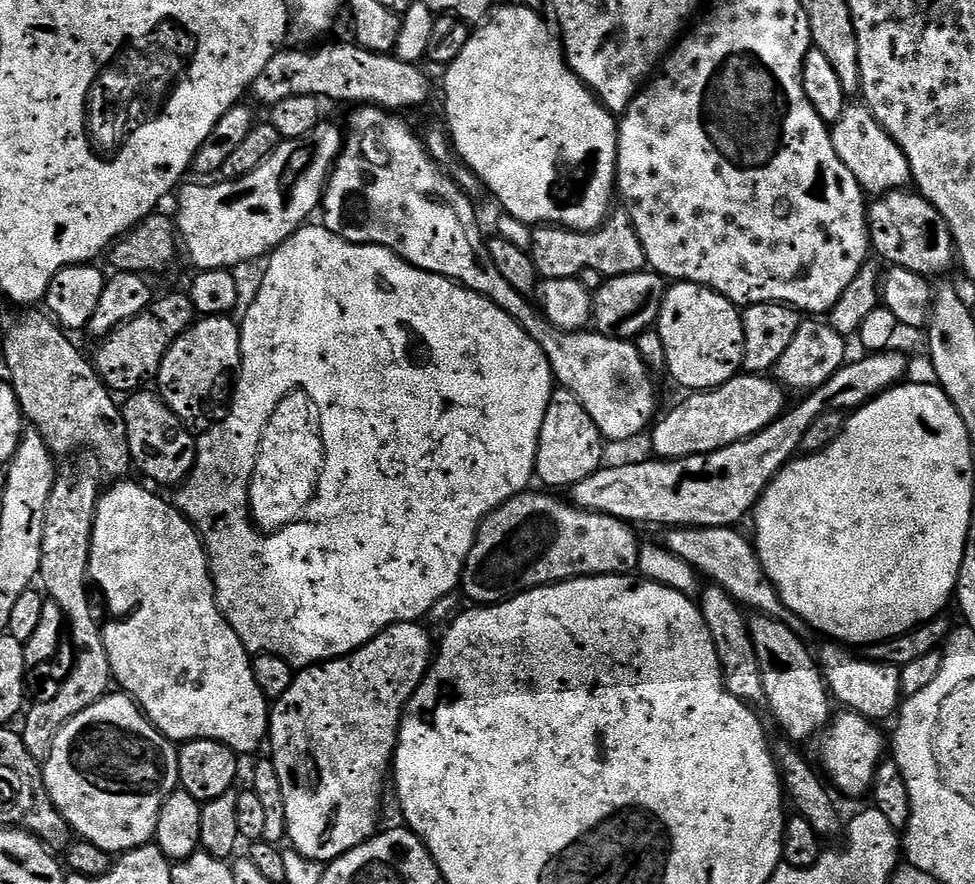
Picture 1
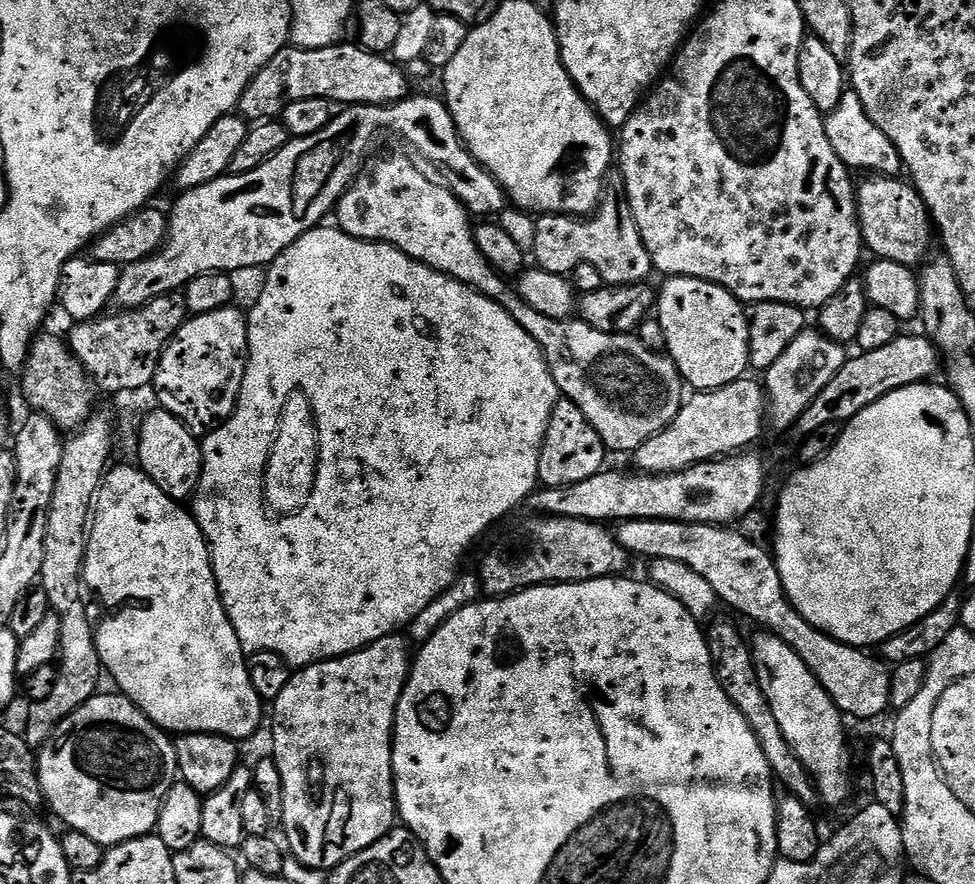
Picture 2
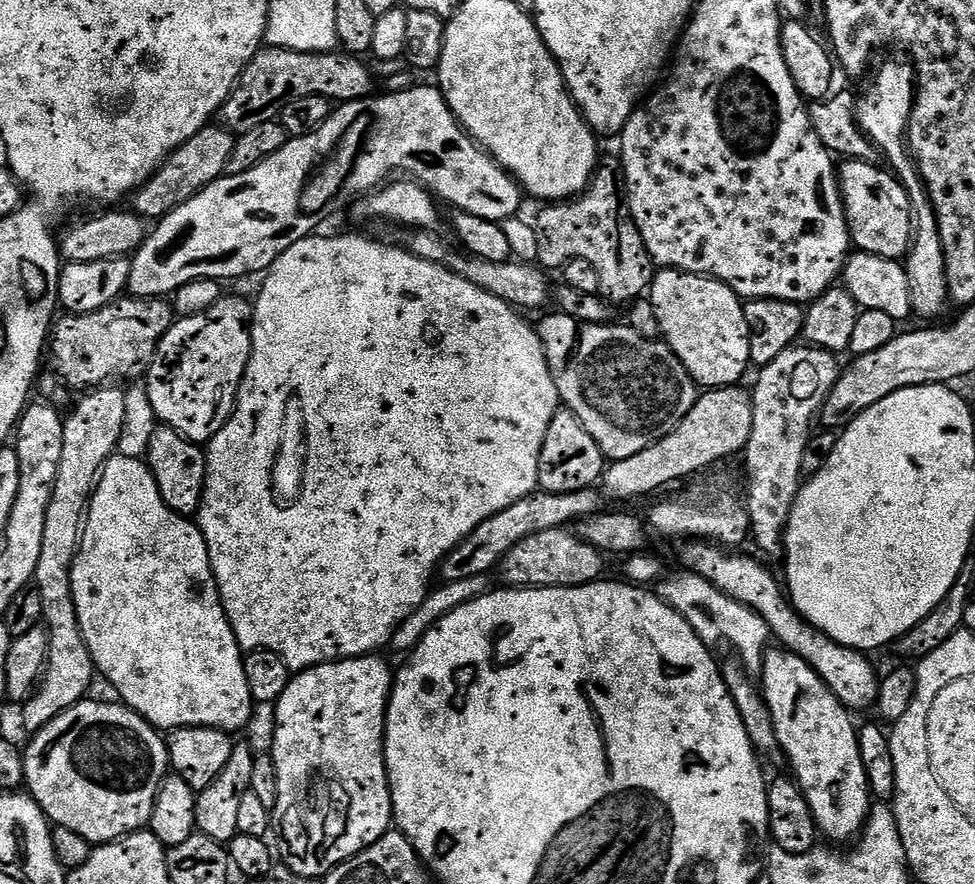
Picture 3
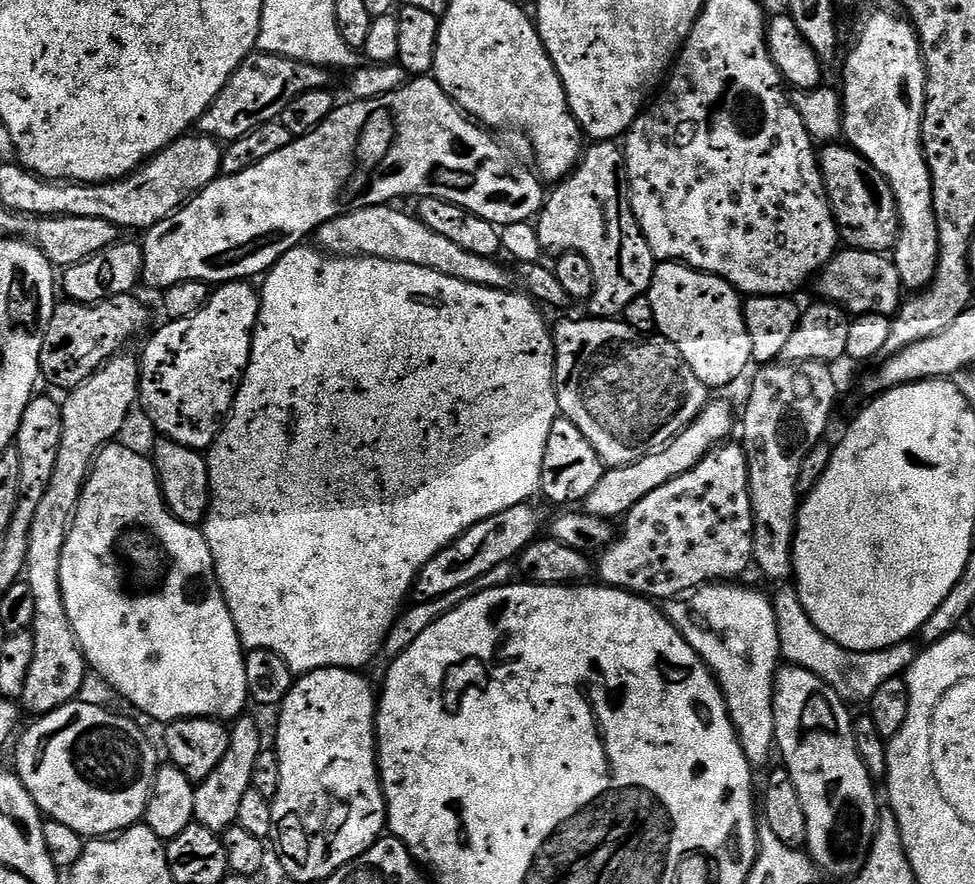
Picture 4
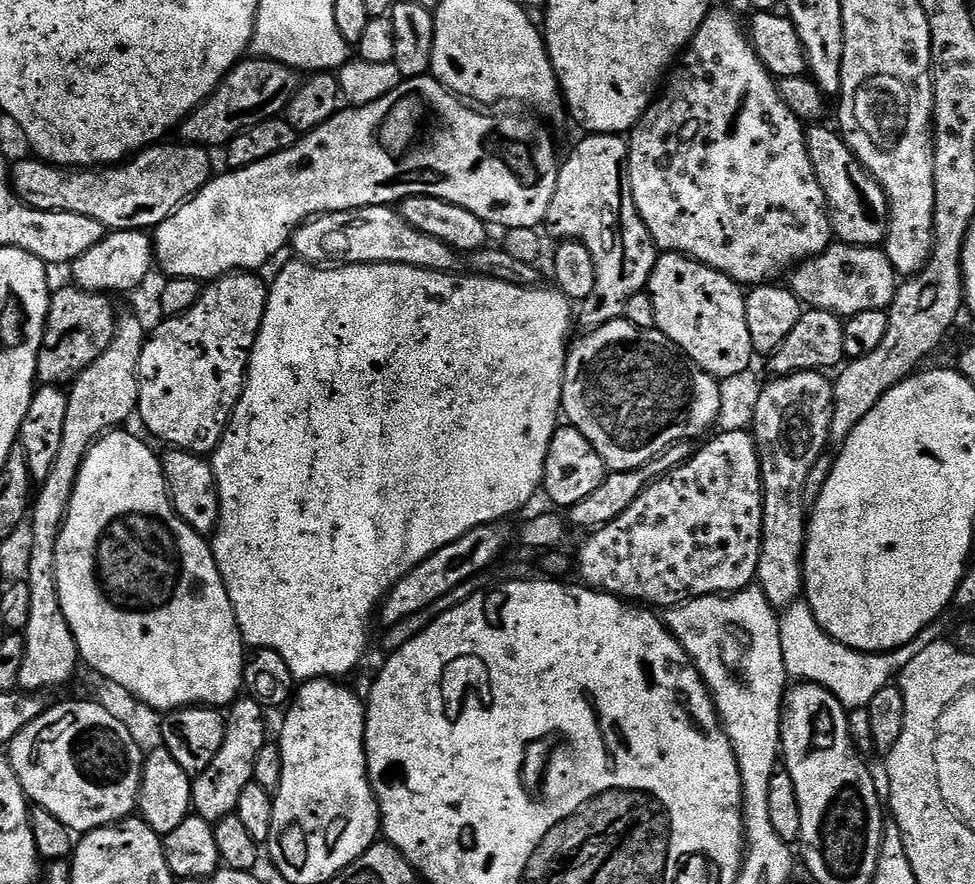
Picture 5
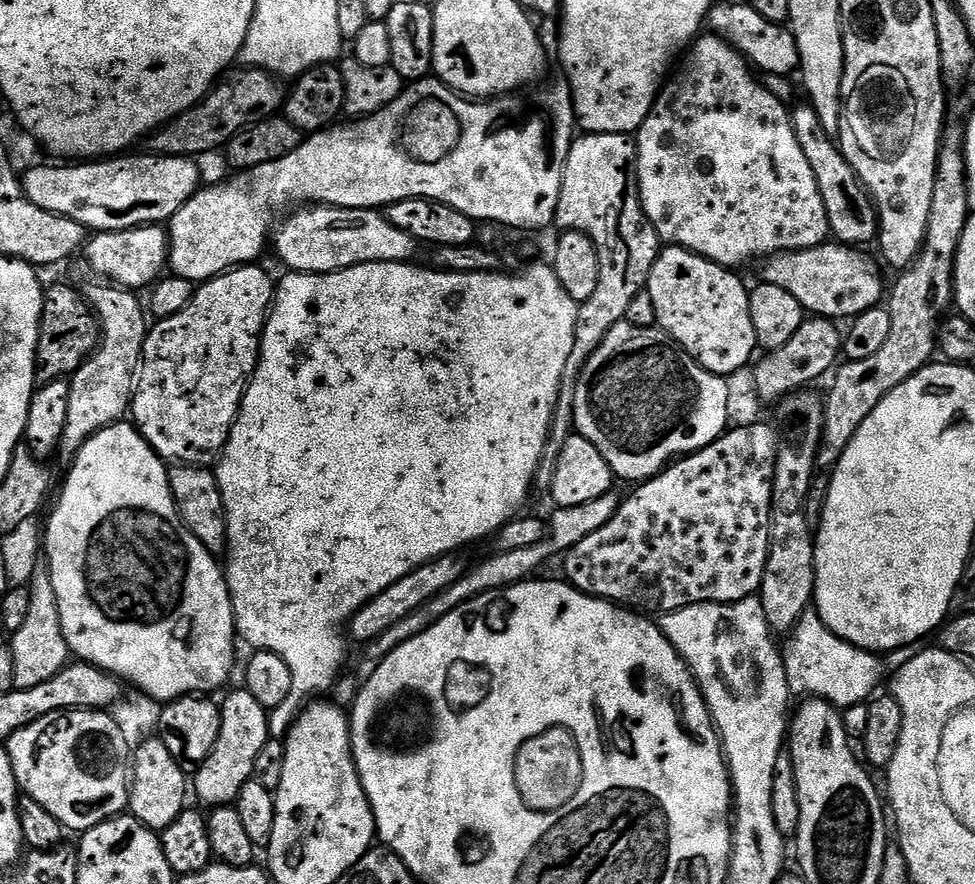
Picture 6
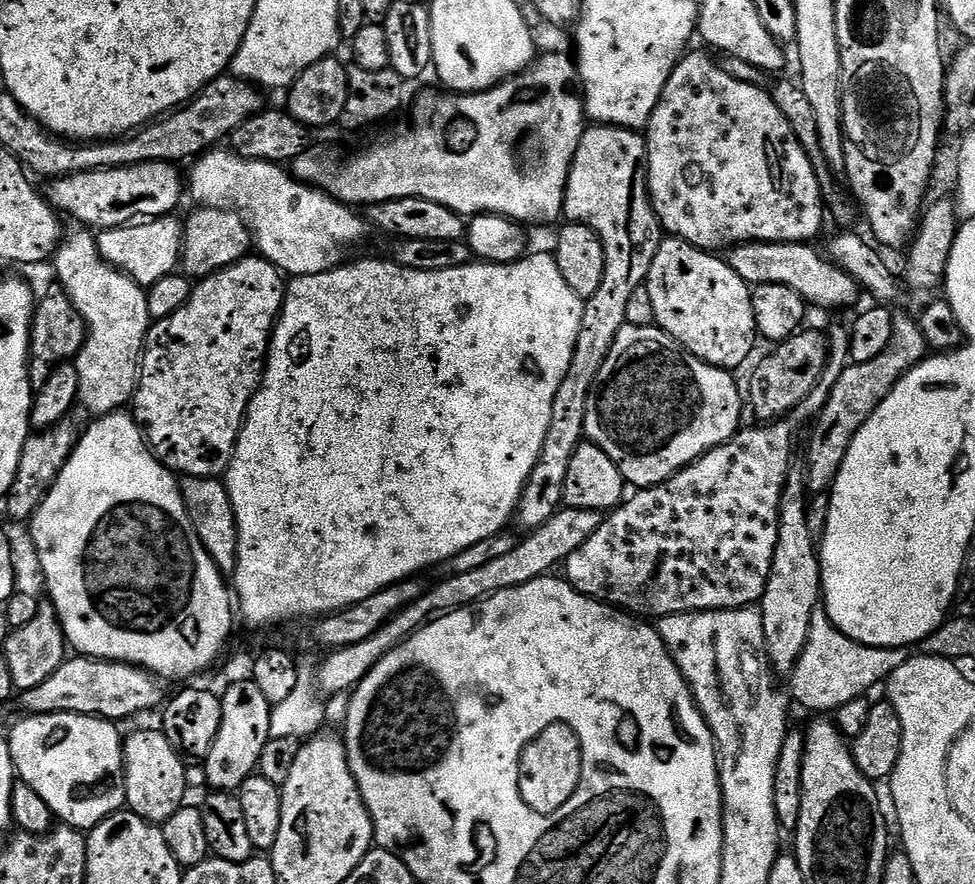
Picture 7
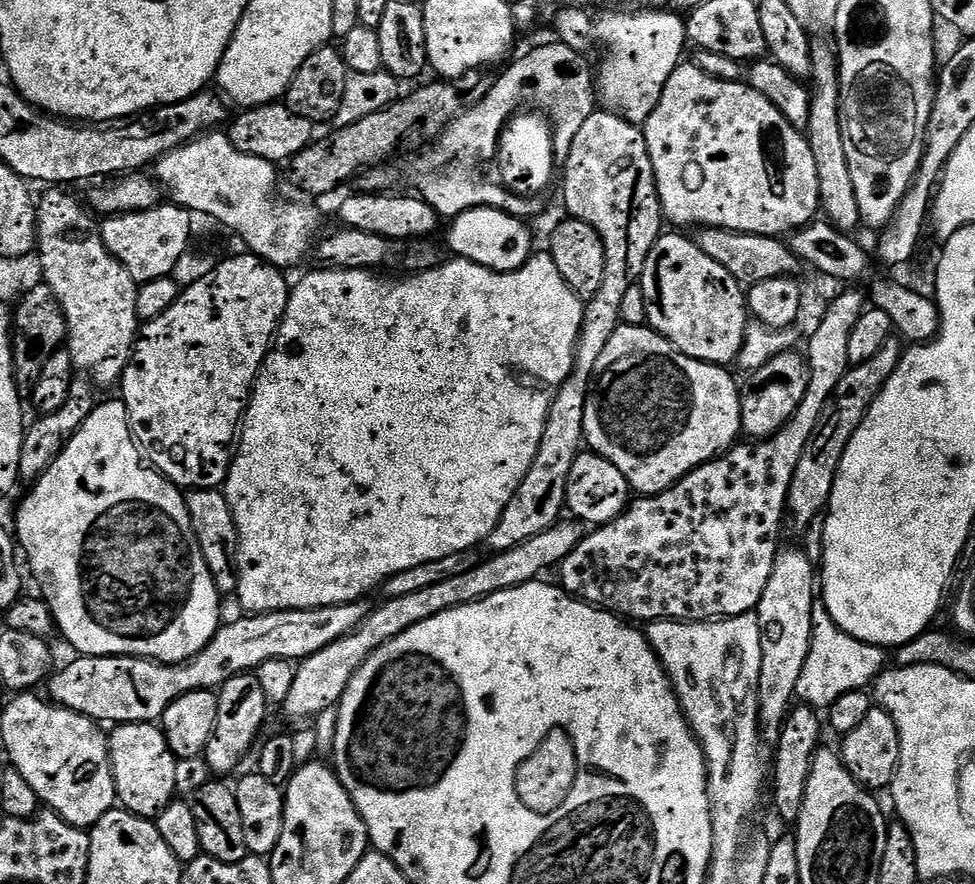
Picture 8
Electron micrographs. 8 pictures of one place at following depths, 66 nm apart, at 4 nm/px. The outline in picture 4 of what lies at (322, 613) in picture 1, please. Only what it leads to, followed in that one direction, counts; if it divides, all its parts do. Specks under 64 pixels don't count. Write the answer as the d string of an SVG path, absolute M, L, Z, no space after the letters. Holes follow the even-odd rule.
M301 246L301 247L298 247L298 248L292 248L292 249L291 249L291 250L289 250L289 251L288 251L288 252L287 252L287 253L286 253L286 255L284 255L284 256L283 256L283 258L281 258L281 260L279 260L279 261L278 261L278 262L277 262L277 264L276 264L276 265L275 265L275 266L273 266L273 268L270 268L270 269L268 269L268 271L267 271L267 273L266 273L266 275L265 275L265 276L264 276L264 277L263 277L263 280L262 280L262 283L264 283L264 288L263 288L263 287L261 287L261 288L260 288L260 289L259 289L259 293L260 293L260 313L259 313L259 314L258 314L258 322L257 322L257 323L256 323L256 330L255 330L255 332L253 332L253 334L252 334L252 353L251 353L251 354L250 354L250 358L249 358L249 359L248 359L248 368L247 368L247 369L246 369L246 371L245 371L245 372L244 372L244 379L243 379L243 380L241 380L241 381L240 381L240 389L239 389L239 390L238 390L238 391L236 391L236 400L235 400L235 402L233 402L233 404L232 404L232 411L231 411L231 412L229 412L229 413L228 413L228 418L227 418L227 420L225 420L225 422L224 422L224 426L223 426L223 428L221 428L221 430L220 430L220 433L218 433L218 435L217 435L217 436L216 436L216 441L215 441L215 442L214 442L214 443L212 443L212 446L211 446L211 448L209 448L209 449L207 449L207 452L206 452L206 459L207 459L207 462L208 462L208 488L209 488L209 490L211 490L211 491L212 491L212 501L210 501L210 503L209 503L209 504L208 504L208 514L207 514L207 516L205 516L205 517L204 517L204 523L203 523L203 525L202 525L202 531L203 531L203 533L204 533L204 537L205 537L205 538L206 538L206 542L207 542L207 543L208 543L208 545L209 545L209 546L210 546L210 554L211 554L211 555L212 555L212 557L213 557L213 558L214 558L214 562L215 562L215 563L216 563L216 577L217 577L217 578L218 578L218 582L219 582L219 583L220 583L220 589L221 589L221 590L222 590L222 594L223 594L223 595L224 595L224 597L225 597L225 598L226 598L226 606L227 606L227 607L228 607L228 609L229 609L229 610L230 610L230 618L234 618L234 626L235 626L235 627L236 627L236 629L237 629L237 630L238 630L238 638L239 638L239 639L240 639L240 643L241 643L241 644L243 644L243 645L244 645L244 647L245 647L245 649L248 649L248 650L251 650L251 649L254 649L254 648L265 648L265 649L266 649L266 650L270 650L270 651L271 651L271 652L273 652L273 653L274 653L274 654L278 654L278 655L279 655L279 656L280 656L280 657L281 657L281 658L282 658L282 659L284 659L284 661L285 661L285 662L286 662L286 666L290 666L290 670L291 670L291 671L292 671L292 672L293 672L293 674L303 674L303 673L305 673L305 672L313 672L313 671L314 671L314 670L318 670L318 669L319 669L319 668L350 668L350 669L353 669L353 670L364 670L364 667L366 667L366 666L367 666L367 664L368 664L368 663L370 663L370 662L371 662L371 660L372 660L372 659L374 659L374 658L375 658L375 656L376 656L376 655L378 655L378 654L379 654L379 655L381 655L381 652L382 652L382 649L383 649L383 647L384 647L384 643L385 643L385 642L386 642L386 638L387 638L387 637L388 637L388 635L389 635L389 634L390 634L390 630L391 630L391 629L392 629L392 627L393 627L393 626L394 626L394 622L395 622L395 621L396 621L396 620L397 620L397 619L398 619L398 617L399 617L399 616L400 616L400 614L401 614L401 611L402 611L402 609L403 609L403 608L404 608L404 607L405 607L405 604L406 604L406 601L404 601L404 599L406 599L406 598L407 598L407 596L408 596L408 592L409 592L409 596L410 596L410 593L411 593L411 592L412 592L412 591L413 591L413 588L414 588L414 585L415 585L415 583L416 583L416 579L417 579L417 578L418 578L418 574L419 574L419 573L420 573L420 571L421 571L421 570L422 570L422 566L426 566L426 562L430 562L430 558L434 558L434 554L438 554L438 553L439 553L439 552L440 552L440 551L441 551L441 550L443 550L443 549L444 549L444 548L445 548L445 547L446 547L446 546L450 546L450 542L454 542L454 541L455 541L455 540L456 540L456 539L457 539L457 538L458 538L458 537L460 537L460 535L462 535L462 534L463 534L463 533L464 533L464 532L465 532L465 531L466 531L466 530L470 530L470 526L474 526L474 525L475 525L475 524L477 524L477 523L478 523L478 522L482 522L482 521L483 521L483 520L485 520L485 519L486 519L486 518L490 518L490 517L491 517L491 516L493 516L493 515L494 515L494 514L502 514L502 510L510 510L510 506L518 506L518 505L519 505L519 504L527 504L527 503L529 503L529 501L531 501L531 500L532 500L532 499L533 499L533 497L532 497L532 495L534 495L534 494L535 494L535 495L537 495L537 493L539 493L539 492L540 492L540 479L541 479L541 478L542 478L542 458L543 458L543 457L544 457L544 455L545 455L545 454L546 454L546 438L550 438L550 426L554 426L554 422L555 422L555 421L556 421L556 419L557 419L557 418L558 418L558 417L559 417L559 416L560 416L560 407L559 407L559 406L558 406L558 398L557 398L557 397L556 397L556 351L555 351L555 350L554 350L554 342L553 342L553 341L552 341L552 328L551 328L551 327L550 327L550 324L547 324L547 322L546 322L546 321L544 321L544 316L543 316L543 314L542 314L542 313L540 313L540 312L539 312L539 310L540 310L540 311L541 311L541 309L540 309L540 308L539 308L539 307L538 307L538 304L537 304L537 301L535 301L535 300L533 300L533 299L532 299L532 297L531 297L531 296L529 296L529 295L527 295L527 294L521 294L521 293L520 293L520 292L519 292L519 291L517 291L517 292L518 292L518 293L516 293L516 290L505 290L505 289L502 289L502 288L487 288L487 287L486 287L486 286L474 286L474 285L473 285L473 284L471 284L471 283L470 283L470 282L462 282L462 281L461 281L461 280L459 280L459 279L458 279L458 278L446 278L446 274L438 274L438 270L426 270L426 266L410 266L410 262L394 262L394 261L393 261L393 260L383 260L383 259L382 259L382 258L374 258L374 257L373 257L373 256L333 256L333 255L331 255L331 254L325 254L325 253L323 253L323 252L321 252L321 251L319 251L319 250L317 250L317 249L316 249L316 248L315 248L315 247L312 247L312 248L313 248L313 249L312 249L312 248L308 248L308 247L309 247L309 246Z

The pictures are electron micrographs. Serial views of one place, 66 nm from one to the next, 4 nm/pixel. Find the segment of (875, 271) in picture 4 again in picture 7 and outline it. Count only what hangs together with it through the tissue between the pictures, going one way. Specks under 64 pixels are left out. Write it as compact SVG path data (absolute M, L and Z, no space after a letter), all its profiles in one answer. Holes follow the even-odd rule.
M774 242L773 244L737 244L726 252L728 265L750 286L773 284L790 286L794 294L804 299L805 305L816 308L848 308L859 296L862 289L850 274L843 272L837 264L825 258L819 251L812 249L811 243L791 244Z

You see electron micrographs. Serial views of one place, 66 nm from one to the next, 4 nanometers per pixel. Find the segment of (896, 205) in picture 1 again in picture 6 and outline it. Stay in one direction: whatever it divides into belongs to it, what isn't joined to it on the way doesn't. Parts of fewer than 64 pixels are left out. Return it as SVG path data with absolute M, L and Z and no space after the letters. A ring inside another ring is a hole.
M810 106L803 107L791 109L792 125L798 138L798 146L802 146L802 154L806 154L810 170L814 170L814 178L818 182L818 190L826 206L829 233L845 246L864 246L860 244L868 244L871 240L873 243L878 236L878 221L868 191L848 165L848 159L841 154L833 137L820 127L816 111Z

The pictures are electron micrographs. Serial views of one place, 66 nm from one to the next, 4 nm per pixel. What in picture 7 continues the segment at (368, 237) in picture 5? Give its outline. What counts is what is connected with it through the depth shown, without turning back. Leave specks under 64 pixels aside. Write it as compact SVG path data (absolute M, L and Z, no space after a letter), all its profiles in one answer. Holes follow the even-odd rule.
M209 150L203 155L199 157L191 165L192 173L187 173L186 176L186 192L187 195L190 197L193 196L194 199L197 201L195 202L197 205L203 206L205 208L227 208L229 210L235 210L240 214L244 221L245 227L248 228L250 233L250 240L251 243L254 245L255 251L256 248L261 257L263 259L268 260L271 262L277 270L280 271L285 277L288 278L295 278L297 276L313 276L314 274L322 274L323 272L330 272L333 268L337 267L341 263L340 255L343 254L347 248L352 248L355 244L360 244L363 242L364 239L367 238L368 232L370 233L370 224L367 219L363 215L360 216L358 213L359 211L353 210L349 205L342 204L338 200L333 200L331 196L328 195L327 192L321 190L319 187L316 186L309 186L295 178L291 175L288 176L284 173L285 169L278 164L271 164L270 162L266 162L265 160L244 160L242 157L237 156L235 152L231 150L225 150L225 152L216 152L220 150Z

